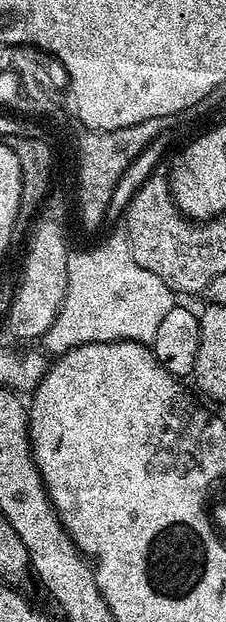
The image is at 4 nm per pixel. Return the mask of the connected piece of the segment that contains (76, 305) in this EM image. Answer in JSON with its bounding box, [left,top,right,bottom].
[41,226,177,356]

